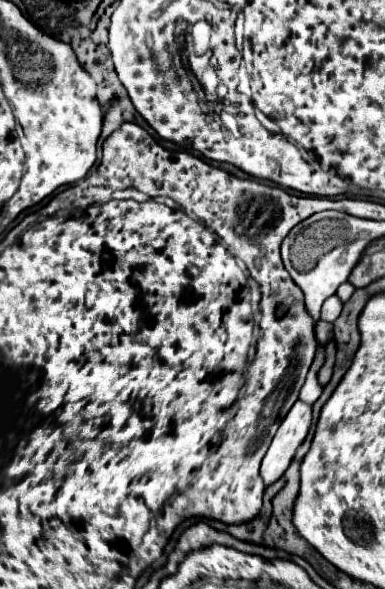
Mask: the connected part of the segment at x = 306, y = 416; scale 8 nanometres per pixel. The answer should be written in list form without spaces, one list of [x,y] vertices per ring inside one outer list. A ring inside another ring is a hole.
[[[298,400],[290,408],[286,418],[282,420],[282,424],[262,460],[260,474],[262,474],[264,486],[274,484],[288,470],[296,448],[304,442],[304,438],[308,434],[310,424],[312,424],[312,406]]]

